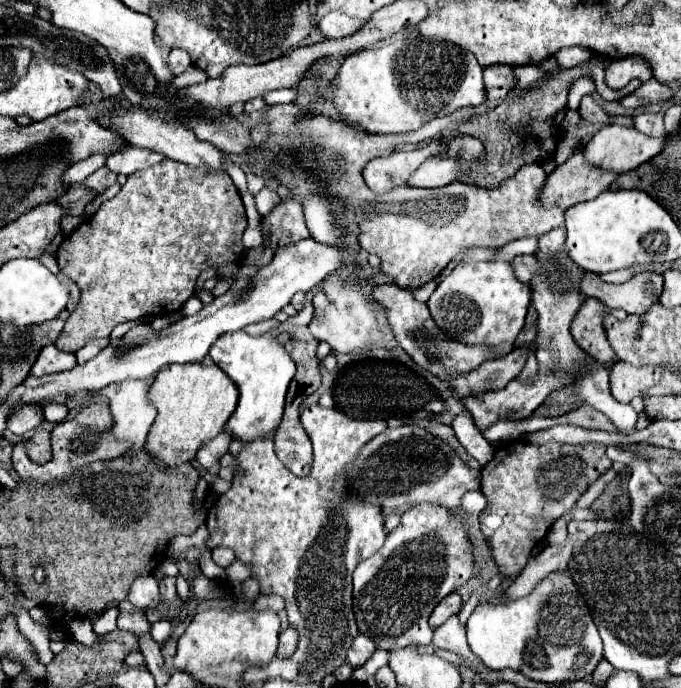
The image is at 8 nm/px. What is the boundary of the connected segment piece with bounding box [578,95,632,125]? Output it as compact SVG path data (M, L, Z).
M586 95L586 97L582 97L582 103L580 103L580 115L582 115L582 119L586 119L586 121L590 121L590 123L620 123L620 125L632 125L632 117L608 117L604 111L602 111L602 107L590 97L590 95Z

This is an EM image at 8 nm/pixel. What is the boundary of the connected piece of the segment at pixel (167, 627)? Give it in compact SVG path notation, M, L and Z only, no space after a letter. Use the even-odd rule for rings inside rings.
M158 621L158 623L154 623L151 627L150 633L160 645L164 645L164 643L170 639L170 635L172 635L172 625L170 625L168 621Z

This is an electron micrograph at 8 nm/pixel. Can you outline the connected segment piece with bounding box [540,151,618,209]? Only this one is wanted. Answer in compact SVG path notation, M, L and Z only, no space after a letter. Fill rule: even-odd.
M576 151L564 165L556 167L548 175L540 197L548 205L568 209L572 205L598 197L616 181L616 177L616 171L592 167L592 163L586 161L582 151Z

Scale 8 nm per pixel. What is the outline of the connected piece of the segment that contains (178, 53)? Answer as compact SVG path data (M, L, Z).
M172 49L170 55L168 55L168 61L170 61L170 67L172 71L176 71L176 75L180 75L182 71L186 71L186 67L190 67L190 57L188 53L184 53L182 49Z

